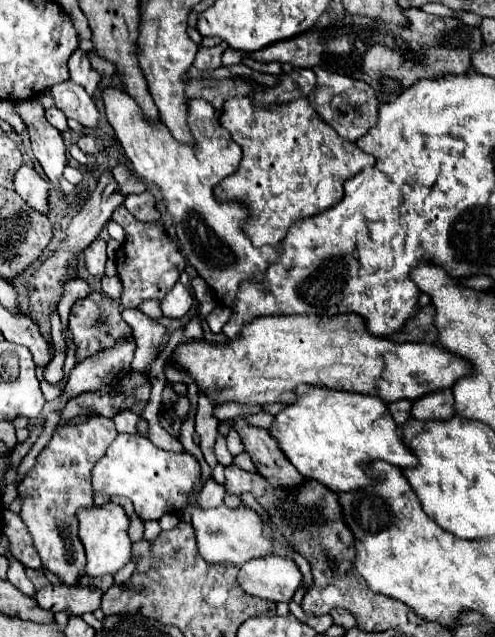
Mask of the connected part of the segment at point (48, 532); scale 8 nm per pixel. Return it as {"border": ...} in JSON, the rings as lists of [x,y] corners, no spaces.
{"border":[[[91,416],[83,424],[59,426],[51,442],[37,456],[31,474],[19,484],[19,494],[25,498],[21,518],[29,528],[33,546],[43,566],[69,586],[77,586],[79,578],[85,576],[85,550],[77,536],[75,512],[93,504],[91,470],[115,436],[115,424],[105,416]]]}

